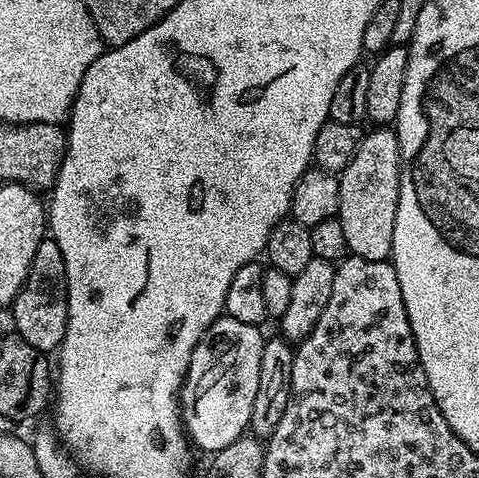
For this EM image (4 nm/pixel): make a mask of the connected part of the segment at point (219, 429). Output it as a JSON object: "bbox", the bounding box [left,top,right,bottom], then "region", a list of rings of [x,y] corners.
{"bbox":[179,316,265,452],"region":[[[228,316],[215,319],[197,341],[189,371],[179,391],[179,409],[186,435],[194,447],[216,452],[249,430],[255,392],[259,392],[259,364],[265,338],[258,327]]]}

